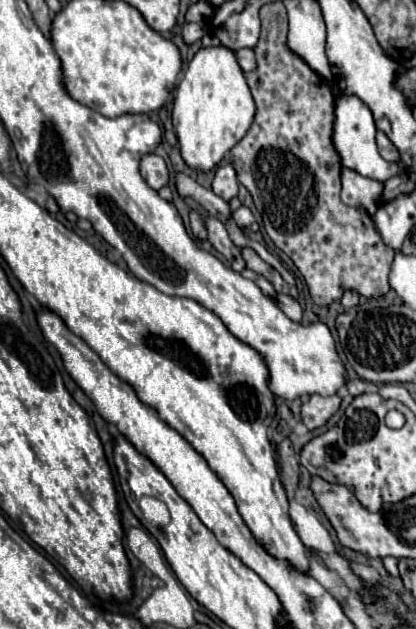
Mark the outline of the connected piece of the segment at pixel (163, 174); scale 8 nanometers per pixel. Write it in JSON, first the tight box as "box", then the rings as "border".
{"box":[140,153,168,191],"border":[[[148,153],[148,155],[142,157],[140,173],[142,173],[144,181],[152,189],[156,189],[156,191],[168,185],[168,167],[166,167],[166,161],[160,155],[156,155],[156,153]]]}

